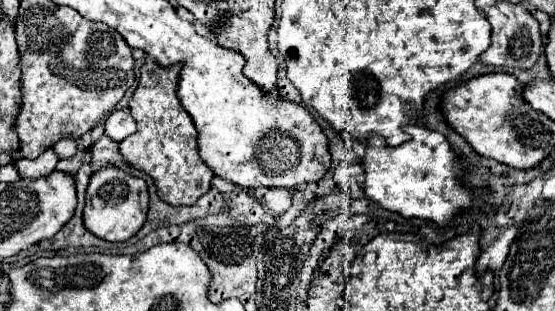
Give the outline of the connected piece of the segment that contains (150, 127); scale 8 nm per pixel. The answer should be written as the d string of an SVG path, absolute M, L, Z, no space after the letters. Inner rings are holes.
M146 63L140 69L140 83L128 103L138 131L120 141L118 147L128 165L148 173L154 179L158 197L162 201L166 201L168 205L194 205L198 197L202 197L210 189L214 173L198 155L198 133L192 125L192 117L188 117L188 113L180 105L180 99L176 95L176 81L178 65L164 69L156 63Z

